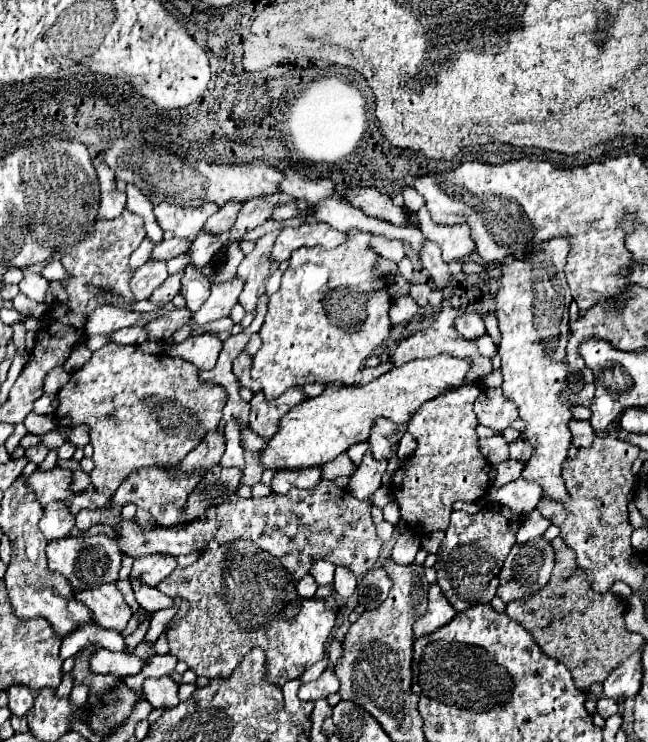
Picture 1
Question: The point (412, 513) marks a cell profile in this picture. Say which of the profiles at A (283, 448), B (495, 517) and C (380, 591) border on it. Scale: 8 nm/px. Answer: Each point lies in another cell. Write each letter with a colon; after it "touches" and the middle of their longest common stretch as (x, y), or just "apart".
A: touches (435, 397)
B: touches (450, 520)
C: apart

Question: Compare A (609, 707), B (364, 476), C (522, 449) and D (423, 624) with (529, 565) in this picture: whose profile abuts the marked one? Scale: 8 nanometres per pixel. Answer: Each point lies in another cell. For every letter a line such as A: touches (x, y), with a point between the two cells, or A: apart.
A: apart
B: apart
C: apart
D: apart

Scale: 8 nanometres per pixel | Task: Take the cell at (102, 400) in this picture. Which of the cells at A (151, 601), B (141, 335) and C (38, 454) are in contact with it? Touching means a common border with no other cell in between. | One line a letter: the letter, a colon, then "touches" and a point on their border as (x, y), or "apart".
A: apart
B: touches (125, 344)
C: apart

